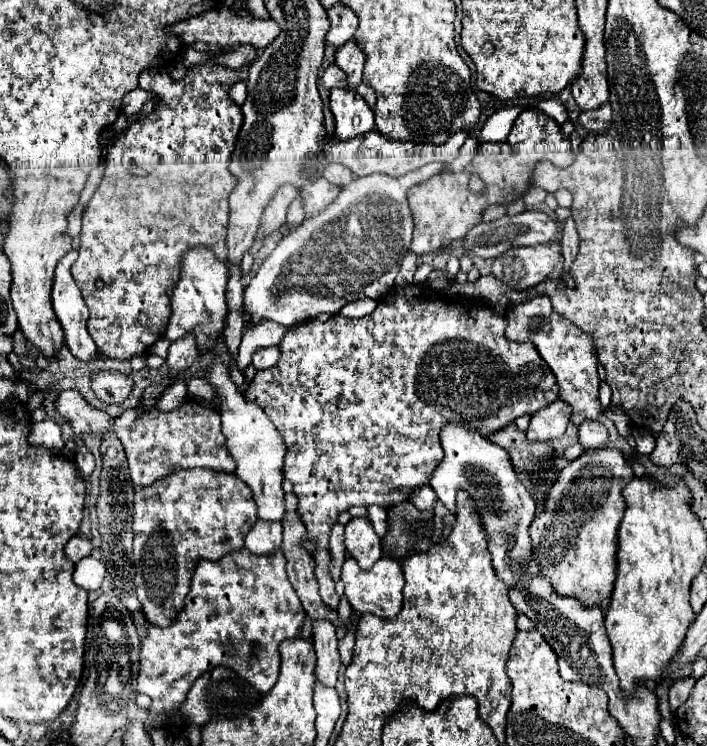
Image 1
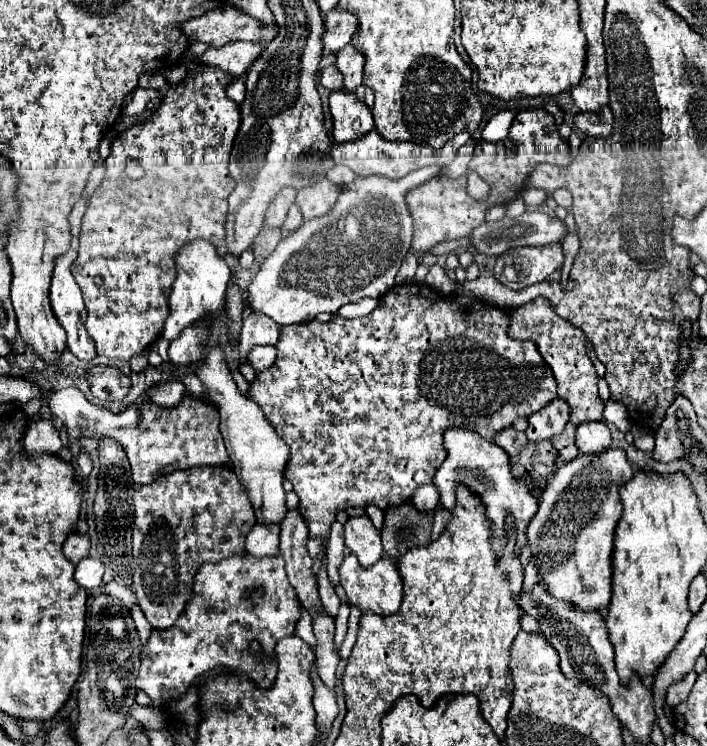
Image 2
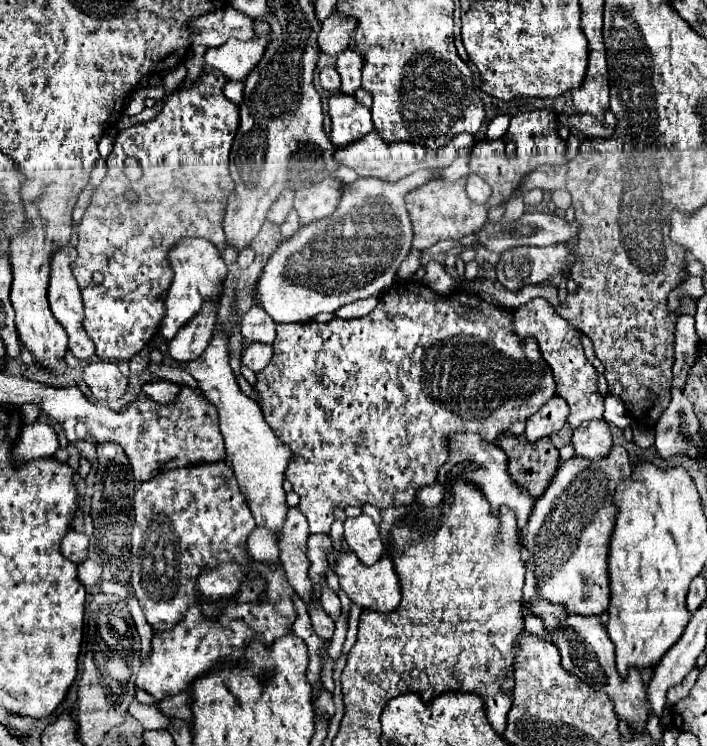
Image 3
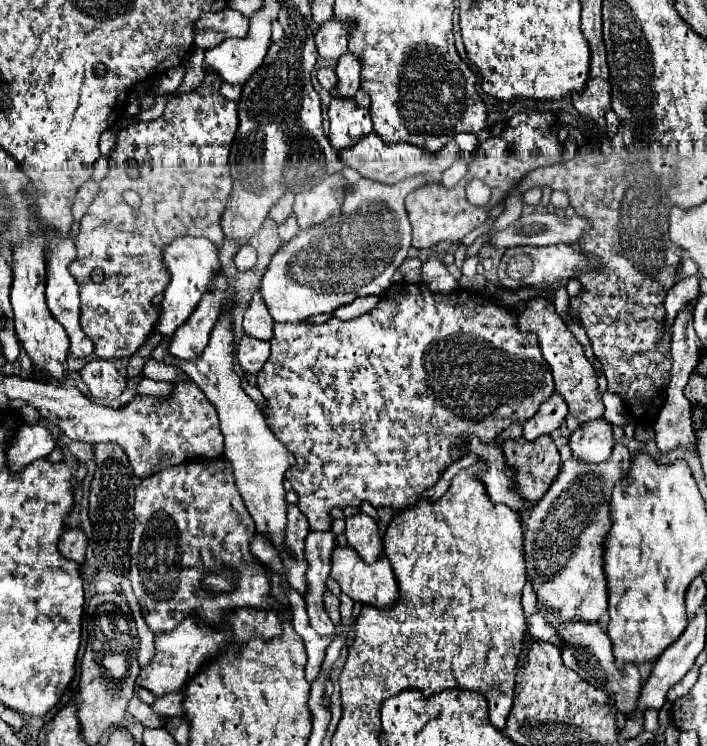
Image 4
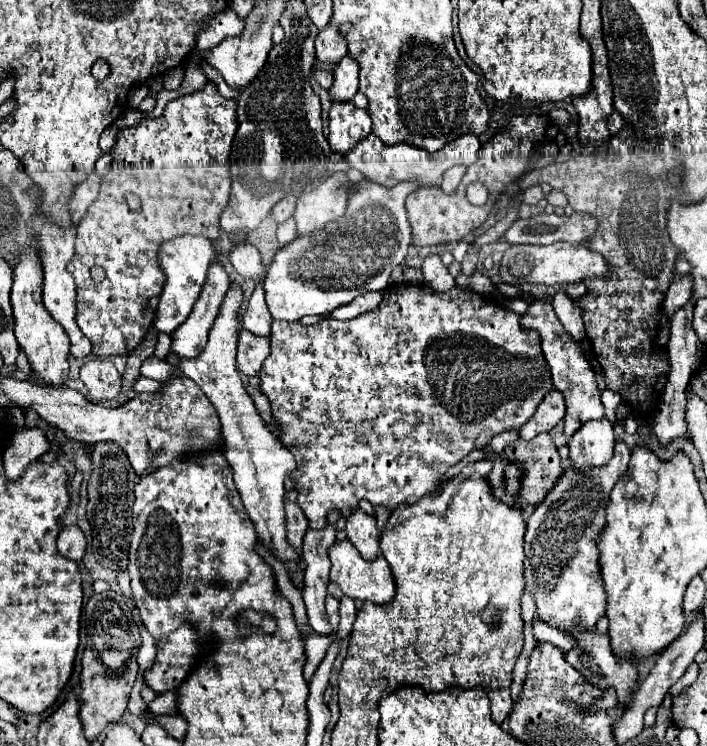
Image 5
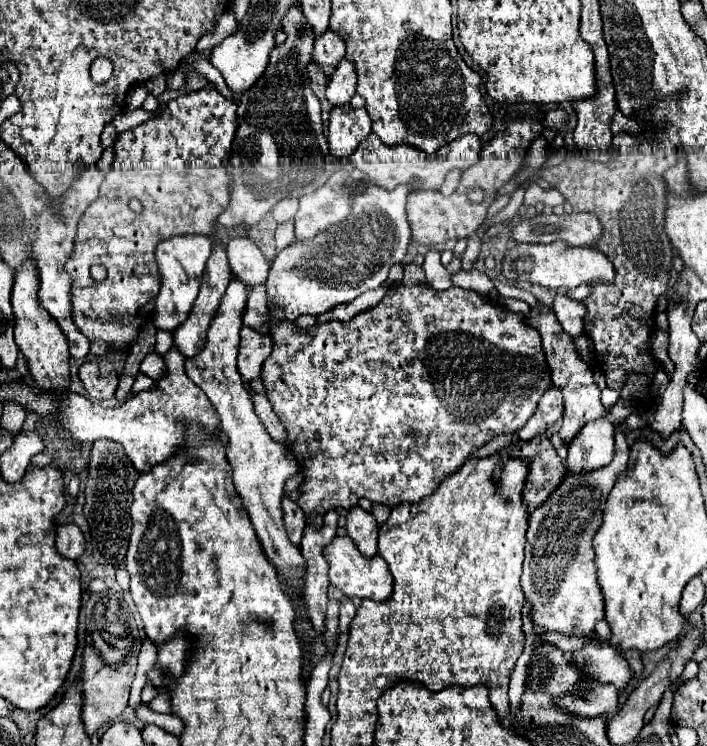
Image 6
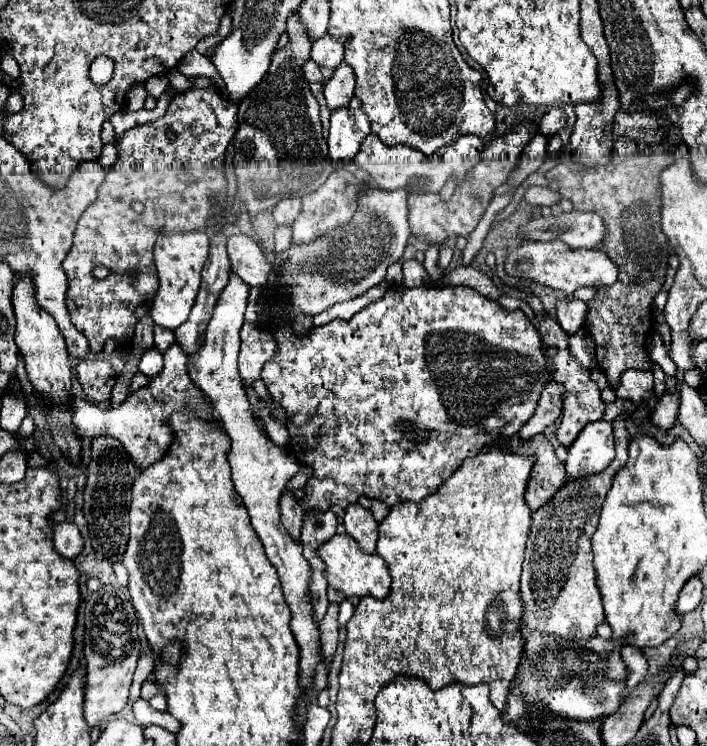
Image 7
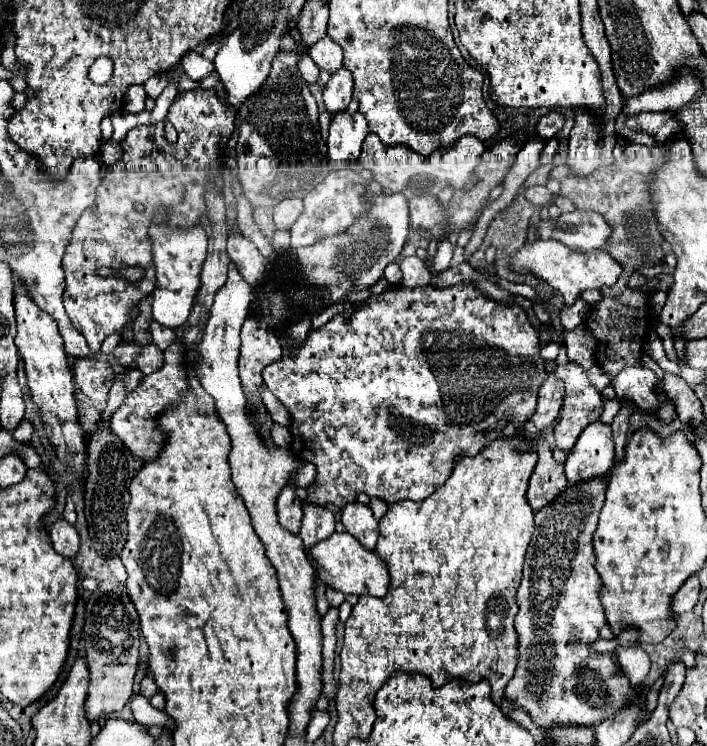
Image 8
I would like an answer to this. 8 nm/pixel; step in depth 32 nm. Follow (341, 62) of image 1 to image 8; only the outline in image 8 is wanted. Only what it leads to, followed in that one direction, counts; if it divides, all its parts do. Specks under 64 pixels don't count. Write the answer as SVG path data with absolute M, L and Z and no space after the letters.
M346 68L334 72L324 88L324 106L330 116L344 112L352 100L352 76L348 76Z

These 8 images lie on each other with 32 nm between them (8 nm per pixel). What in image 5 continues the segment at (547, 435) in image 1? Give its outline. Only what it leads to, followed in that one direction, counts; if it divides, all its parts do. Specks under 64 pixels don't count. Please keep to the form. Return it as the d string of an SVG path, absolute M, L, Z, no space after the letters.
M550 390L544 396L544 400L540 402L532 420L528 420L528 424L524 424L524 428L520 428L520 438L522 440L532 440L536 434L552 430L558 424L558 420L564 418L564 412L566 412L566 406L564 406L562 392L560 390Z

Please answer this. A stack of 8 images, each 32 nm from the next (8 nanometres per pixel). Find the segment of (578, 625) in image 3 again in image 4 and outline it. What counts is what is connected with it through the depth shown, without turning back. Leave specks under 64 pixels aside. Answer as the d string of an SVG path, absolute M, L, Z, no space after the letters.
M548 620L548 624L552 624L558 630L558 634L566 640L566 646L562 650L564 664L568 668L572 668L574 672L578 672L580 678L588 680L592 686L596 686L608 694L614 694L616 710L622 712L624 716L628 716L628 712L634 710L636 696L640 694L640 686L642 686L636 664L624 664L622 670L616 666L608 634L602 632L598 622L596 624L580 624L580 620L572 620L572 624L556 624L554 620Z

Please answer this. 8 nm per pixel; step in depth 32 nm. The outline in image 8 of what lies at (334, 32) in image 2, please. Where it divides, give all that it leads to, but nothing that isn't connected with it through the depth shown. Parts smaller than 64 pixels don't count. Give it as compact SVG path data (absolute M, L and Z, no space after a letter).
M328 36L320 40L320 44L314 44L308 52L320 70L334 74L342 66L342 48L336 46L332 40L328 40Z

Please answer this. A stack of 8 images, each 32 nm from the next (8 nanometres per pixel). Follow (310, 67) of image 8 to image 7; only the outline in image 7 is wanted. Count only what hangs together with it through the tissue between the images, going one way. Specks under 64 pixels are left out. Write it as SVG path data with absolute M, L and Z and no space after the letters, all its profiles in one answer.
M306 60L302 66L304 66L304 78L306 78L308 82L320 82L320 80L322 80L320 68L318 68L312 60Z

